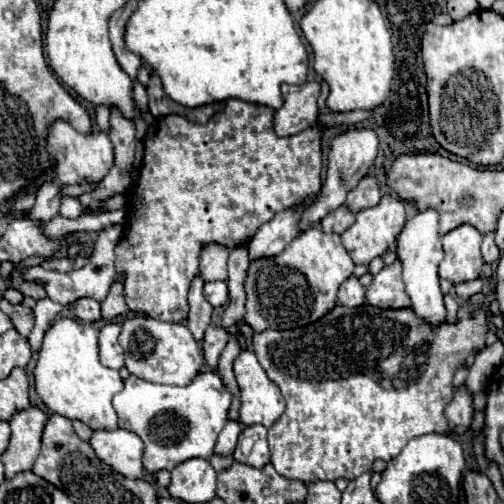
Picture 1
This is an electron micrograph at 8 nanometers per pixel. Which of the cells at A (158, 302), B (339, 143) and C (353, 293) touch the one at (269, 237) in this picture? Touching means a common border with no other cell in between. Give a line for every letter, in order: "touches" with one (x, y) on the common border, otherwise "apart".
A: touches (279, 212)
B: touches (307, 209)
C: apart

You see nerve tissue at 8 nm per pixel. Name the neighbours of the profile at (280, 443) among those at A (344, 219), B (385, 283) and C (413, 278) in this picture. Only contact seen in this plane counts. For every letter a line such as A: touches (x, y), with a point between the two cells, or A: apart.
A: apart
B: touches (386, 308)
C: touches (425, 320)

